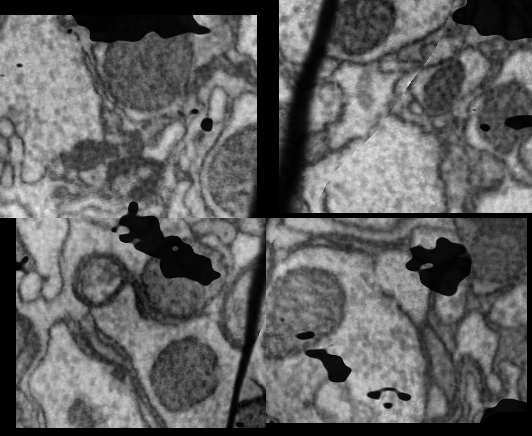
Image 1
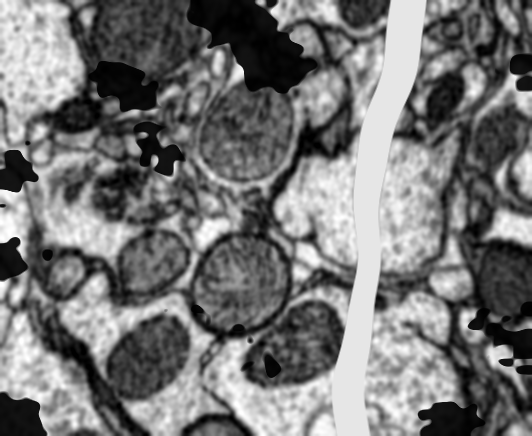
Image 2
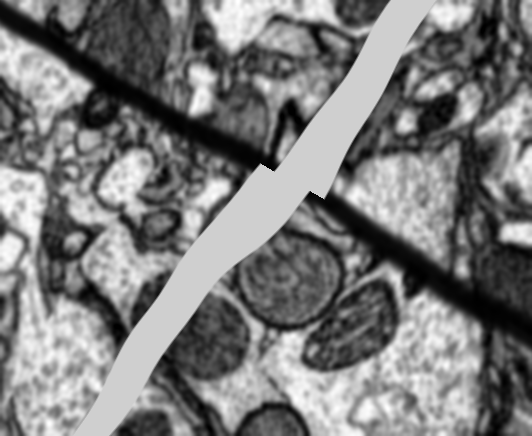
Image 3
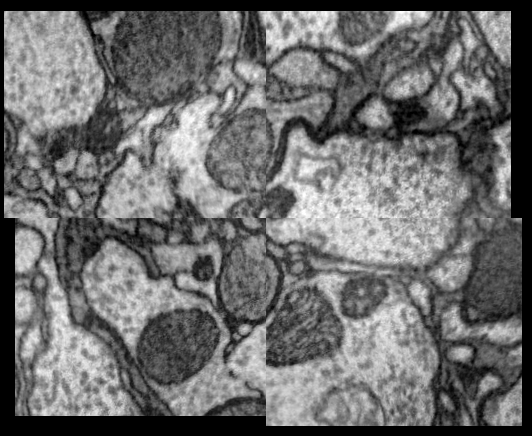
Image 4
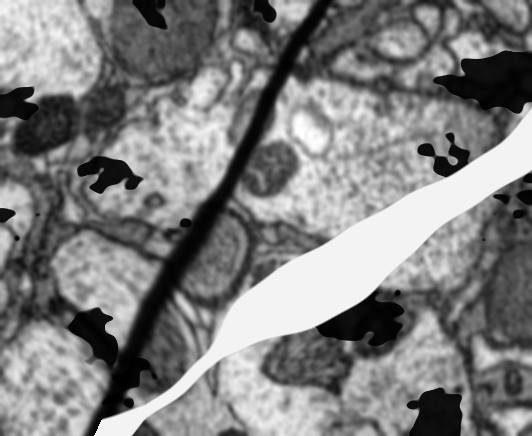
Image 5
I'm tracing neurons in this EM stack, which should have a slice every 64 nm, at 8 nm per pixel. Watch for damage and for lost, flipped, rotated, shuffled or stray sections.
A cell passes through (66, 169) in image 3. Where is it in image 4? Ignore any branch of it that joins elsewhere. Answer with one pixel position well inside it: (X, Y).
(72, 196)

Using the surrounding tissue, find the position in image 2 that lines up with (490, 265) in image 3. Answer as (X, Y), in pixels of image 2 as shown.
(489, 256)

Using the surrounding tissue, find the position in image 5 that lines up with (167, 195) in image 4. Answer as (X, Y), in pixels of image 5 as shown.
(181, 166)

